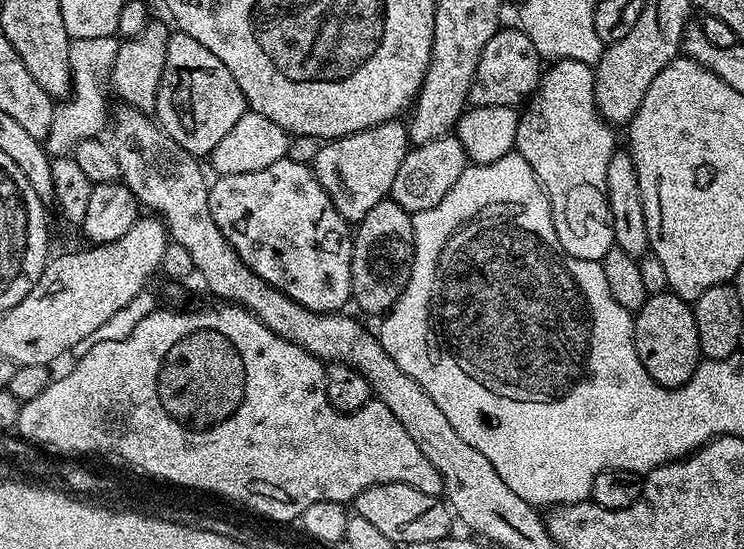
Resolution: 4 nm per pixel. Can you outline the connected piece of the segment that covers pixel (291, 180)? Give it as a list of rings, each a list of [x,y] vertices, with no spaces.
[[[285,158],[274,162],[274,166],[265,166],[262,170],[250,170],[250,174],[230,174],[229,176],[213,179],[208,189],[208,205],[218,230],[222,232],[230,247],[236,251],[240,261],[252,270],[258,278],[290,297],[295,304],[300,304],[311,312],[340,312],[343,309],[343,304],[352,300],[350,262],[352,261],[352,237],[354,232],[349,221],[344,220],[342,214],[338,214],[338,210],[330,202],[330,196],[326,194],[326,190],[322,190],[318,178],[309,165],[299,164]]]

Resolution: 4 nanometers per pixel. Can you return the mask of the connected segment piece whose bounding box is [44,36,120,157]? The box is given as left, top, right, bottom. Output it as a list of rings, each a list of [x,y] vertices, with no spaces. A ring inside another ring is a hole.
[[[116,36],[76,39],[70,42],[72,90],[70,98],[62,100],[56,107],[50,134],[44,141],[49,155],[67,155],[78,141],[95,139],[101,135],[100,130],[107,127],[109,112],[106,108],[104,88],[106,92],[106,85],[119,49],[120,40]]]

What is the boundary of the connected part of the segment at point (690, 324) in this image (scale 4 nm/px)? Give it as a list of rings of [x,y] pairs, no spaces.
[[[665,290],[651,293],[640,311],[635,313],[632,341],[638,350],[638,358],[642,366],[646,366],[646,374],[650,374],[650,378],[663,388],[682,386],[701,364],[698,326],[692,310],[689,301]]]

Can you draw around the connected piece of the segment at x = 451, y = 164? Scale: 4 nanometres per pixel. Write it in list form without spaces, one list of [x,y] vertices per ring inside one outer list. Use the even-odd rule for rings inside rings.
[[[454,134],[409,147],[407,154],[402,158],[402,166],[398,166],[390,199],[402,206],[402,210],[413,214],[430,210],[438,206],[442,198],[446,198],[450,186],[458,182],[458,178],[469,164],[468,155],[464,153],[460,139]]]

